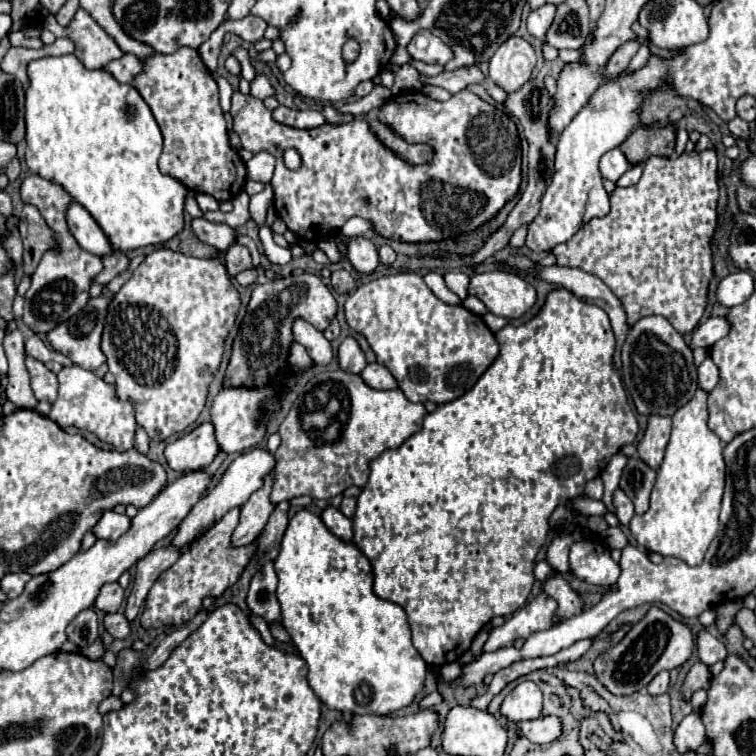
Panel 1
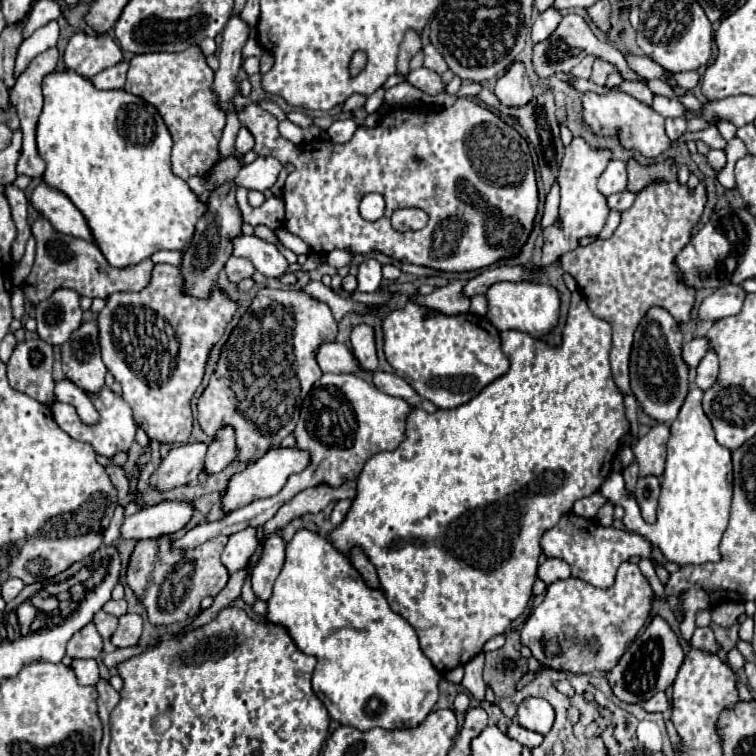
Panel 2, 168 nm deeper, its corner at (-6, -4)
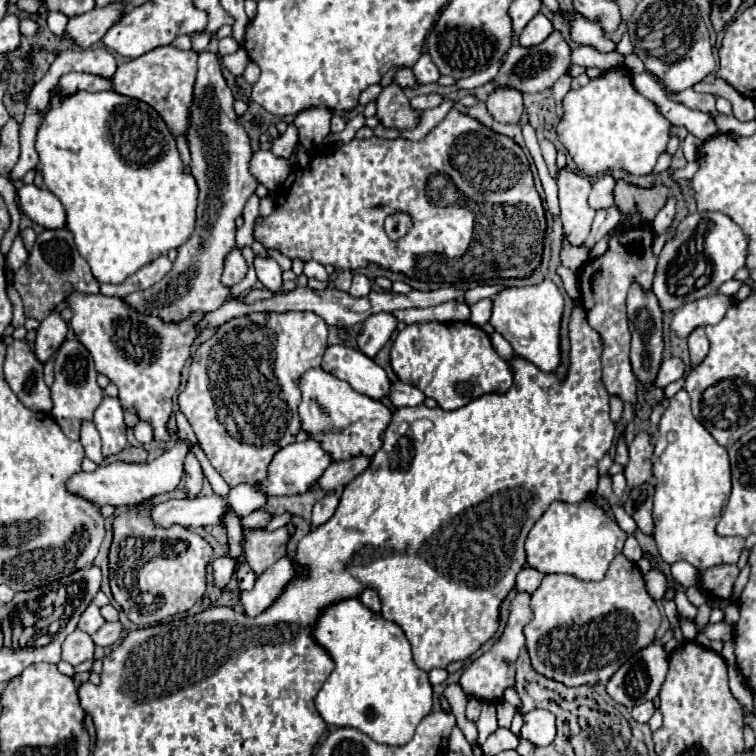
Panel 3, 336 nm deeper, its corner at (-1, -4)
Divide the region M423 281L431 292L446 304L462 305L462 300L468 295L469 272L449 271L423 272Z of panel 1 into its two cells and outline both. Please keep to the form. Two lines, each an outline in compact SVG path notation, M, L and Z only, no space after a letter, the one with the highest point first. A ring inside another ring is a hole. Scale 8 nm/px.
M429 269L427 272L423 272L423 281L425 281L425 284L429 286L431 292L433 292L439 300L442 300L442 302L452 305L462 305L459 296L447 288L443 271L440 271L439 274L439 272L432 272L432 269Z
M445 270L444 279L447 288L457 294L462 301L468 295L468 284L470 281L469 272Z

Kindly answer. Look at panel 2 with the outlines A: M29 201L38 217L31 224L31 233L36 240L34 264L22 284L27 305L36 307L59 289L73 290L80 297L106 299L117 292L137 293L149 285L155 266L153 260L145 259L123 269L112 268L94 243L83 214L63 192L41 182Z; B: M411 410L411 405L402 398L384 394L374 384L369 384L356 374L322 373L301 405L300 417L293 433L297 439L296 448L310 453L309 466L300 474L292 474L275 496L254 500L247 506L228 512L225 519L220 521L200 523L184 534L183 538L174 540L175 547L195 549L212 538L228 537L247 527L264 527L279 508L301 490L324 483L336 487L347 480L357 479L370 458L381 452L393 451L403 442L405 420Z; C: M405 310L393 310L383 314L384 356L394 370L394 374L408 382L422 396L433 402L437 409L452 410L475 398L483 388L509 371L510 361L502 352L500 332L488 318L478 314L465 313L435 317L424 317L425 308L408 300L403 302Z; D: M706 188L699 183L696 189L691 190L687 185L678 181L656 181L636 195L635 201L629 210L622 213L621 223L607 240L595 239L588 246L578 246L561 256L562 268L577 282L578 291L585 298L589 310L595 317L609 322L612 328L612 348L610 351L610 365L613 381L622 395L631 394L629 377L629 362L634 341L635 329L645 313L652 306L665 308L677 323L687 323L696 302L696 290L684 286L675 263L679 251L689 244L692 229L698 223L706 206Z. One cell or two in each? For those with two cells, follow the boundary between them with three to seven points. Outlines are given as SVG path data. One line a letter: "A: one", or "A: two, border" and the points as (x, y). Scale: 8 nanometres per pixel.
A: two, border (38, 215), (40, 214), (63, 233), (75, 235), (93, 242)
B: one
C: one
D: one

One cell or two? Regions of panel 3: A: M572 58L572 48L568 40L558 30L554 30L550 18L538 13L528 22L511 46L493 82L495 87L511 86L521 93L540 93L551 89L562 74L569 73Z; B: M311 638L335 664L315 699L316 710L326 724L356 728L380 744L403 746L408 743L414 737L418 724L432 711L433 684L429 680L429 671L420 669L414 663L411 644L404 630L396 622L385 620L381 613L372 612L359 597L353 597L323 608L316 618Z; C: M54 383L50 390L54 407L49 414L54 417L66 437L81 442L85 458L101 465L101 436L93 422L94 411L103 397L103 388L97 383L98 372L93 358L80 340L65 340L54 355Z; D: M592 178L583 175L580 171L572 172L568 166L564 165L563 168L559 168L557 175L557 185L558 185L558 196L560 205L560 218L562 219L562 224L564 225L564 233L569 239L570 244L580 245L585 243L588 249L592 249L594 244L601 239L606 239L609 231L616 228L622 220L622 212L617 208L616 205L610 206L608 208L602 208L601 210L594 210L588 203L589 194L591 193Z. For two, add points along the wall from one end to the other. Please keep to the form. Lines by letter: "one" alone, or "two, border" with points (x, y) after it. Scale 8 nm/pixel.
A: two, border (553, 29), (536, 45), (526, 47), (516, 42)
B: one
C: two, border (92, 419), (84, 419), (80, 423), (79, 440)
D: two, border (597, 211), (593, 217), (590, 230), (585, 237), (585, 242)

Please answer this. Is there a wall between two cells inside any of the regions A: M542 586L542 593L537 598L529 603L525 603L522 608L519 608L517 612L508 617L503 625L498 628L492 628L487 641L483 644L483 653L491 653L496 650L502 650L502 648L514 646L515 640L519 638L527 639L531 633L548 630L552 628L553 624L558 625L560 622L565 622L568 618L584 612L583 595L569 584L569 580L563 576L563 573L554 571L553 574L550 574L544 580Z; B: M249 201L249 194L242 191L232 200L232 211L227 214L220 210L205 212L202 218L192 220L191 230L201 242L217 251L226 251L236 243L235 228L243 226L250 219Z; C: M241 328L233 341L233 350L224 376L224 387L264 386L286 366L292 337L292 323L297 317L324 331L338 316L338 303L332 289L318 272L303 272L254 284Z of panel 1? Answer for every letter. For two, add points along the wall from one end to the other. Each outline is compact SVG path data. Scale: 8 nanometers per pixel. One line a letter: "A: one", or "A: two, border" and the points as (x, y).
A: two, border (542, 593), (544, 592), (556, 603), (552, 617), (553, 623)
B: two, border (202, 217), (213, 222), (226, 223), (234, 229)
C: one

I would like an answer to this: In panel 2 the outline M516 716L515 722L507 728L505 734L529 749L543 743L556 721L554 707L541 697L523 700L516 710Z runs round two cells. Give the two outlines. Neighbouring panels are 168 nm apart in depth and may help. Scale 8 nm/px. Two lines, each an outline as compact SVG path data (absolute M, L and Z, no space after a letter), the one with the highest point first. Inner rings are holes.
M526 698L516 710L515 722L523 728L538 732L545 737L556 721L556 711L544 698Z
M516 722L512 723L511 726L507 728L505 734L507 734L509 738L512 738L512 740L519 742L522 747L528 746L529 749L538 747L543 743L544 739L542 734L527 730Z

